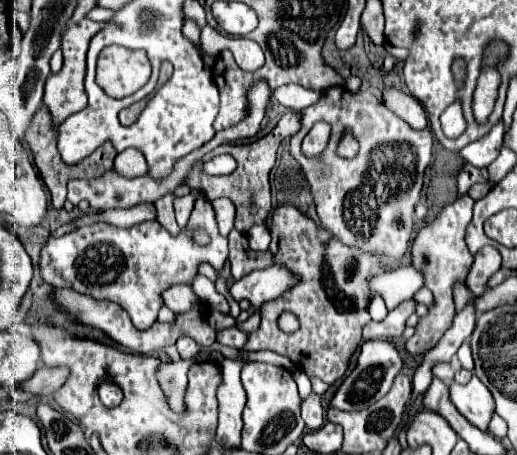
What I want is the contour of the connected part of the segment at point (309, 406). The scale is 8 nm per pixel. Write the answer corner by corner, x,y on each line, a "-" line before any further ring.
312,392
306,400
302,400
300,412
302,412
302,420
306,422
308,430
316,430
324,426
324,408
322,408
320,394

